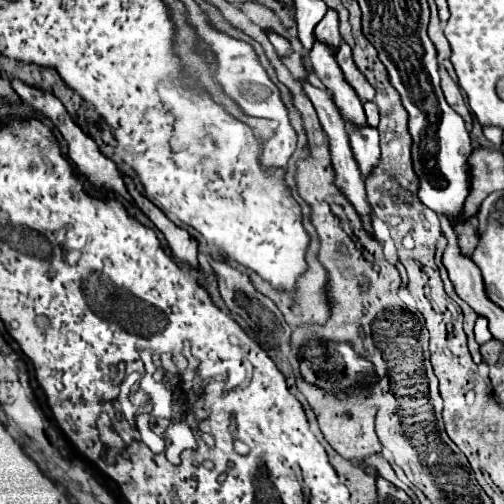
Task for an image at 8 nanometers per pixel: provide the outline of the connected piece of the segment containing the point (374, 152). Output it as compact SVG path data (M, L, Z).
M348 124L348 134L350 134L350 146L352 146L354 158L360 166L360 172L362 172L362 176L368 176L370 170L380 160L378 130L368 124L364 124L364 128L352 128L352 124Z

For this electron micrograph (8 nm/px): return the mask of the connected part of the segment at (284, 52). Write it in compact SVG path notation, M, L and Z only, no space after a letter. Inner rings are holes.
M266 30L266 36L268 36L268 40L272 42L272 46L276 48L278 56L282 56L282 58L290 56L290 52L292 52L292 44L290 44L290 40L288 40L288 38L284 38L284 36L276 34L274 30Z

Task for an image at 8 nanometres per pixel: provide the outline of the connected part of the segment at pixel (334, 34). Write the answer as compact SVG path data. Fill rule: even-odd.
M330 8L326 12L326 16L316 24L316 38L324 40L326 44L330 44L332 48L340 46L340 32L338 32L338 16L336 12Z

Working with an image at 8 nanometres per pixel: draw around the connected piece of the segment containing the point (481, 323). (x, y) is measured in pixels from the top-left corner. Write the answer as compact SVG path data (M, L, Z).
M478 316L478 318L476 318L474 336L476 336L476 342L478 342L480 346L486 344L486 342L492 338L492 334L490 334L490 330L488 330L488 320L486 320L484 316Z

